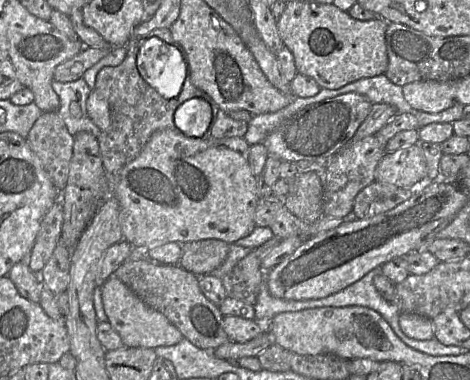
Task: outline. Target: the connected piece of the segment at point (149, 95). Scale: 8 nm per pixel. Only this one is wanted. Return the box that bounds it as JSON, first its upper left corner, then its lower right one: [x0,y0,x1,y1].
[95,39,220,176]

